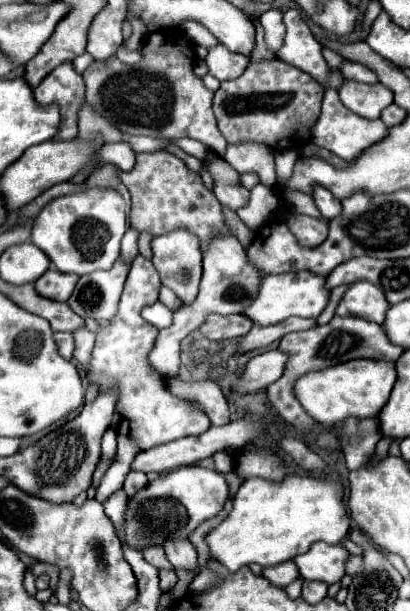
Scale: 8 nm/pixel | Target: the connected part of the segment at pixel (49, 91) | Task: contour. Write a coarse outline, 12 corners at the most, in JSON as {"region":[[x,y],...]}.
{"region":[[72,62],[34,90],[38,104],[60,104],[56,140],[78,136],[84,80]]}

